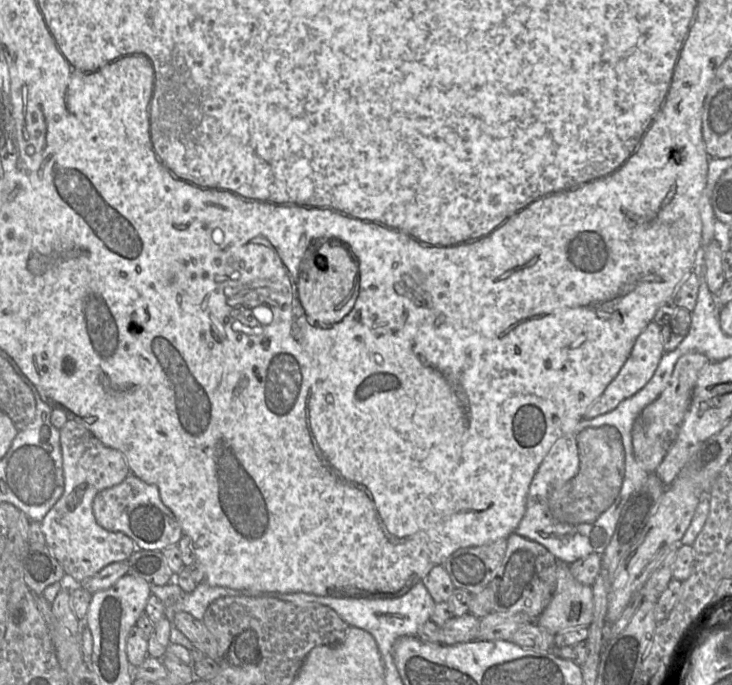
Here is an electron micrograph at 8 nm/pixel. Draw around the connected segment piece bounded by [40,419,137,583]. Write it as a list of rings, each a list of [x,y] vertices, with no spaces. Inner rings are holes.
[[[69,419],[60,429],[64,492],[40,522],[46,545],[76,583],[95,576],[107,565],[129,558],[137,548],[123,532],[108,531],[95,519],[93,500],[102,490],[122,482],[130,469],[124,454],[103,444],[82,424]]]

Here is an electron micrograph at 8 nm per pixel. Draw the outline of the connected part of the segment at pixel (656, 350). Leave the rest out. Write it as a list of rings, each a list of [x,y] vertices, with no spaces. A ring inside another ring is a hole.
[[[652,321],[642,330],[636,338],[625,363],[607,385],[602,395],[589,407],[584,418],[590,419],[612,411],[622,401],[639,392],[650,381],[665,352],[660,326]]]

